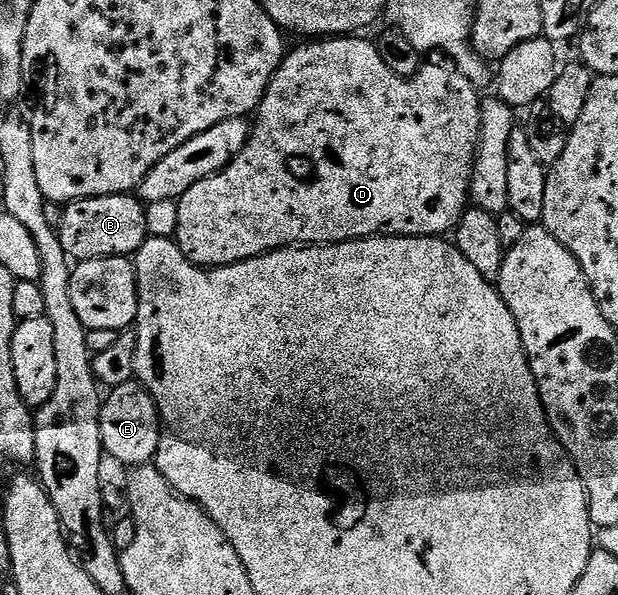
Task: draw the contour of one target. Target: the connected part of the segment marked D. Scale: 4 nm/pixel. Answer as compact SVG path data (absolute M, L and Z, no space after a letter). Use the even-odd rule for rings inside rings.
M326 37L321 41L306 41L303 47L298 47L294 52L287 54L283 58L282 63L274 71L274 76L270 78L270 83L266 87L265 102L269 103L326 103L326 124L322 123L301 123L294 115L282 116L278 111L270 111L267 115L259 114L257 116L258 124L253 124L250 132L250 139L244 145L244 149L240 152L224 170L210 175L207 179L201 179L196 185L192 185L192 189L188 189L188 193L184 193L181 199L177 200L179 209L178 232L176 234L176 242L178 248L184 253L184 257L188 257L188 261L193 263L195 267L227 267L233 263L243 263L246 259L254 259L257 255L268 255L272 251L293 247L295 245L329 245L332 243L347 243L353 239L373 239L376 235L432 235L435 237L445 236L447 233L453 232L458 226L458 222L462 219L462 214L468 210L470 203L470 182L472 181L472 173L474 172L474 159L478 155L478 138L482 132L482 99L480 98L479 88L475 87L472 81L468 81L468 77L464 77L461 71L453 66L441 67L438 63L427 62L418 70L410 79L400 77L396 73L392 73L392 69L388 69L388 65L384 65L384 57L380 57L377 42L370 43L366 37Z

